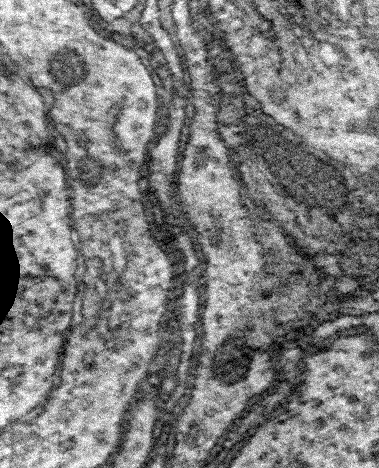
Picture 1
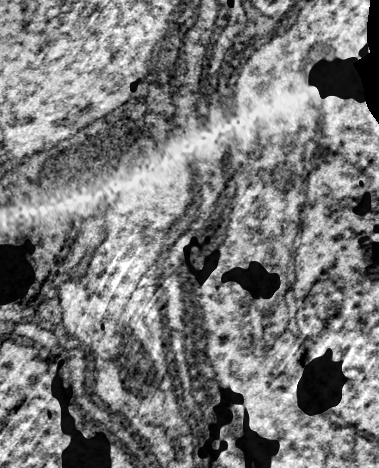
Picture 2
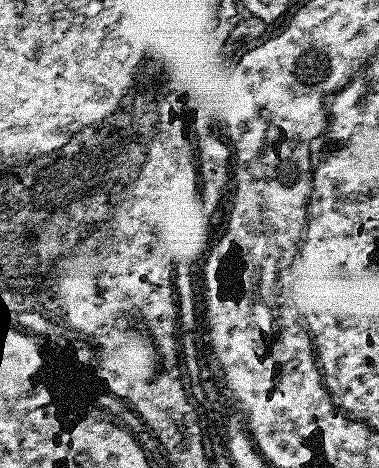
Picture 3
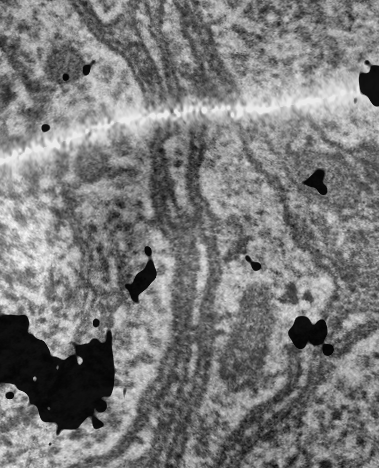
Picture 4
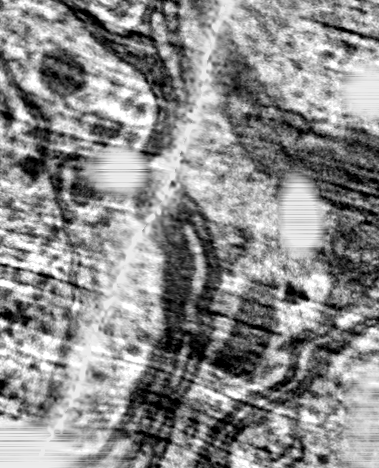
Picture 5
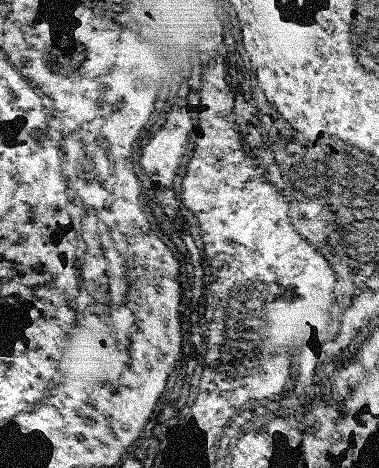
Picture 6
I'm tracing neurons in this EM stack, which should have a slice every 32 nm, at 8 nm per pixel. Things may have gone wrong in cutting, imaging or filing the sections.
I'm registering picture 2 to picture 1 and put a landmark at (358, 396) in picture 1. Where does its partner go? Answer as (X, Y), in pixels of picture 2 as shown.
(10, 406)

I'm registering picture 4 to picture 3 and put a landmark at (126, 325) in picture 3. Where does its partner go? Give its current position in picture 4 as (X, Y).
(262, 324)

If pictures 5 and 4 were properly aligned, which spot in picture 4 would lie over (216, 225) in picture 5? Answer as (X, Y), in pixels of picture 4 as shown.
(220, 223)

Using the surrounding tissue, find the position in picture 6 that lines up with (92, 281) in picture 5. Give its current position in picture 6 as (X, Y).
(102, 273)

